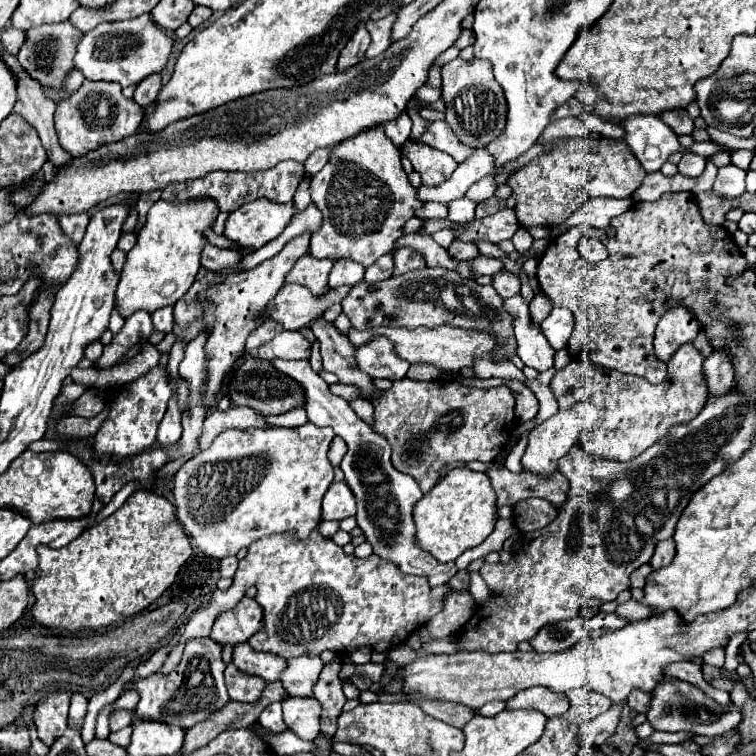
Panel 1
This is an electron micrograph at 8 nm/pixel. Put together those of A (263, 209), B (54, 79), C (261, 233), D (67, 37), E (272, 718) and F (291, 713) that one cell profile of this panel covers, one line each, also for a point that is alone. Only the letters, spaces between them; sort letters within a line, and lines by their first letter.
A C
B D
E
F

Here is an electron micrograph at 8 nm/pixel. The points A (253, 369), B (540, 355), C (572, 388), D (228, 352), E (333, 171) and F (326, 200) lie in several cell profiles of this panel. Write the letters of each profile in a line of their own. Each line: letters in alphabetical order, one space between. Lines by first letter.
A
B
C
D
E F

